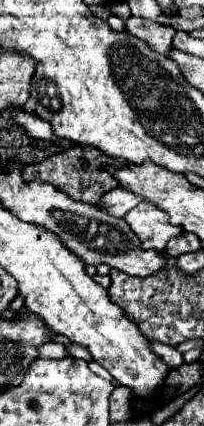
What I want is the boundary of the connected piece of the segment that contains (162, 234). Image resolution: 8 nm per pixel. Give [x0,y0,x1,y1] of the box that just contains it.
[125,202,181,252]

